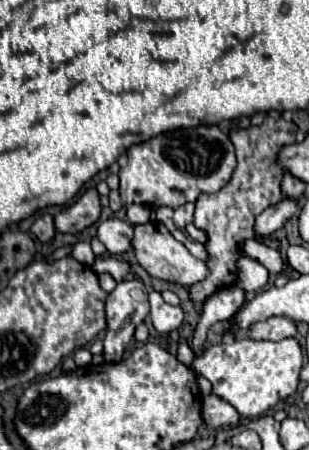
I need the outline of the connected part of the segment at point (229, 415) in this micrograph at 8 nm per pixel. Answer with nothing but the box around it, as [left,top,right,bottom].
[203,394,241,428]

